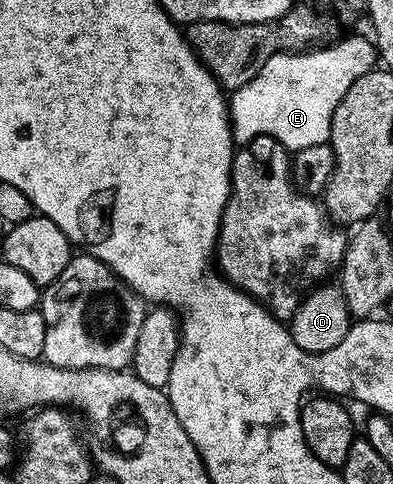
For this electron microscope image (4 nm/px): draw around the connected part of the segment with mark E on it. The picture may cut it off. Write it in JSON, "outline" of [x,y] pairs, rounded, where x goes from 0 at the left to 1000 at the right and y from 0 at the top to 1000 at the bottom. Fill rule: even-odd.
{"outline":[[[896,72],[842,93],[781,105],[730,105],[687,118],[687,126],[677,126],[626,176],[588,190],[593,289],[618,300],[659,279],[684,279],[743,316],[789,308],[789,300],[835,295],[860,209],[880,200],[880,184],[891,184],[911,159],[959,136],[957,91],[929,72]]]}

